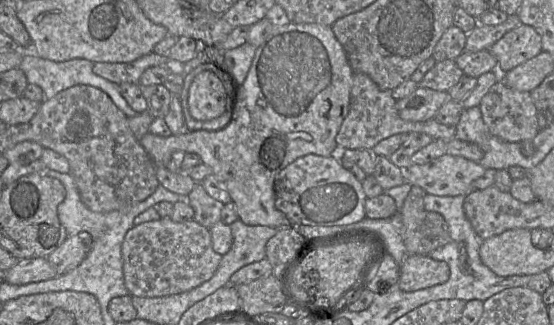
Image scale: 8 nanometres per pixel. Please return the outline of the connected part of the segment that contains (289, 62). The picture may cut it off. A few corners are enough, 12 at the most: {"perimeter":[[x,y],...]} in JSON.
{"perimeter":[[275,26],[217,131],[139,143],[197,155],[245,225],[293,228],[275,177],[337,155],[353,75],[330,26]]}

